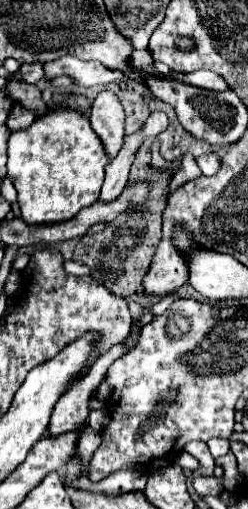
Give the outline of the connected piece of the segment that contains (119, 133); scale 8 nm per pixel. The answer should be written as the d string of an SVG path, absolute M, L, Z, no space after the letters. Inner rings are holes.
M103 91L97 95L89 115L91 127L101 139L107 157L115 157L123 147L123 107L115 93Z

